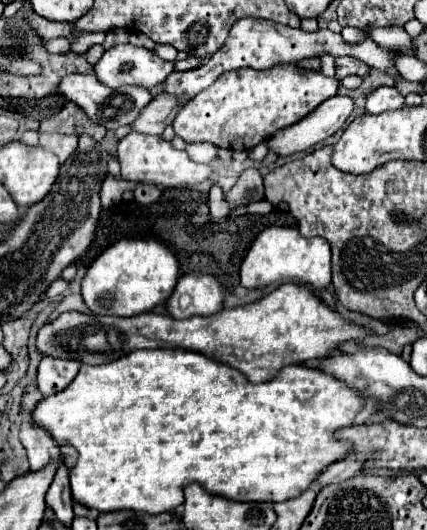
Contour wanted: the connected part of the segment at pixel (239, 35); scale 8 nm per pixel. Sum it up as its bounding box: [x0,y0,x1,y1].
[164,18,400,98]

